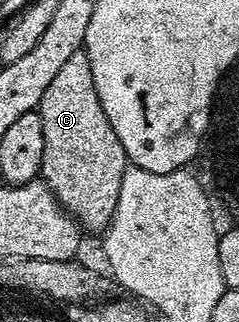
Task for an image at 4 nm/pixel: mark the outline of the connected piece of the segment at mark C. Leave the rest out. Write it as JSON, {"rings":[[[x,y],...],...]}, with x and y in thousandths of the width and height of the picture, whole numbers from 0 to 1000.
{"rings":[[[339,158],[293,171],[289,189],[251,211],[234,242],[209,255],[209,270],[192,270],[188,289],[176,292],[159,348],[176,370],[176,444],[184,447],[176,457],[176,506],[167,509],[163,547],[201,571],[218,602],[234,609],[255,649],[272,649],[318,683],[339,714],[368,720],[372,711],[377,720],[406,720],[402,727],[414,727],[423,717],[448,711],[452,696],[469,686],[477,655],[494,643],[494,593],[510,593],[510,556],[544,519],[544,503],[536,475],[510,457],[494,419],[477,419],[477,394],[460,394],[460,370],[444,370],[444,345],[427,345],[427,307],[410,307],[410,270],[393,270],[393,220],[377,220],[377,183],[364,161]]]}

